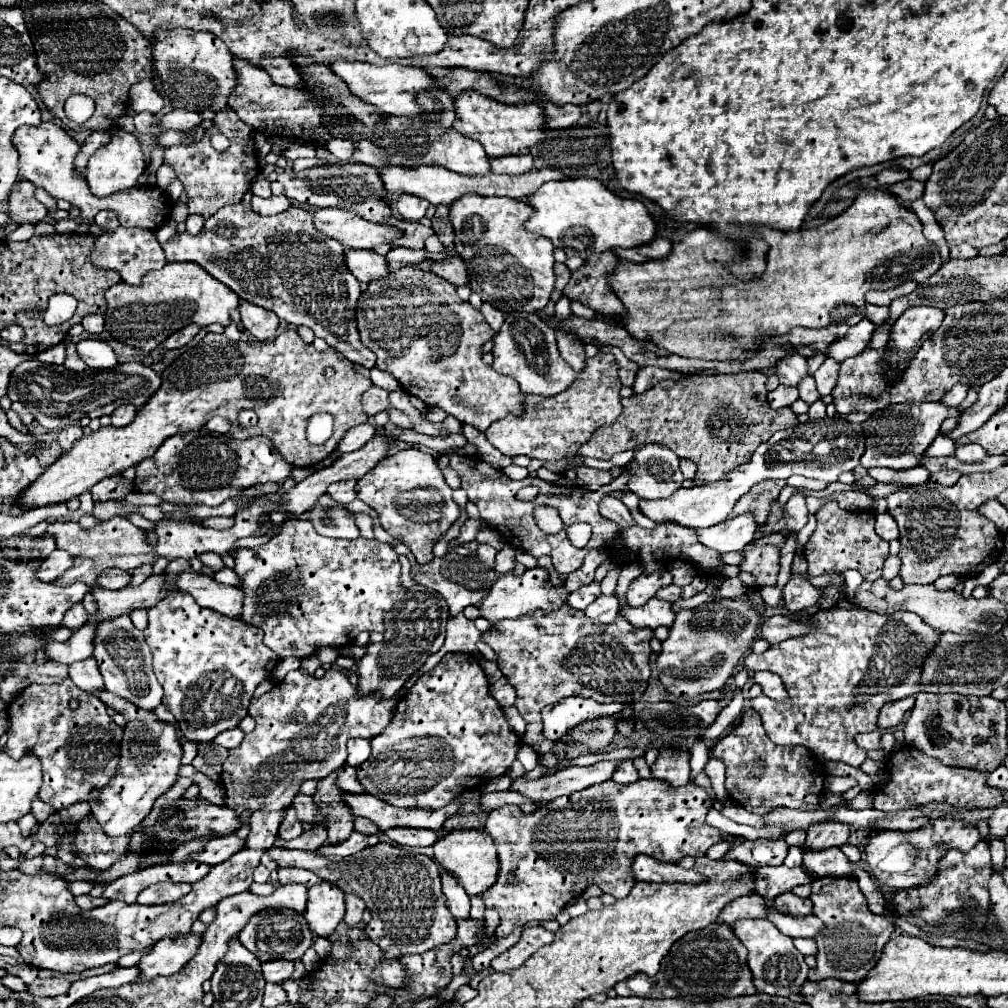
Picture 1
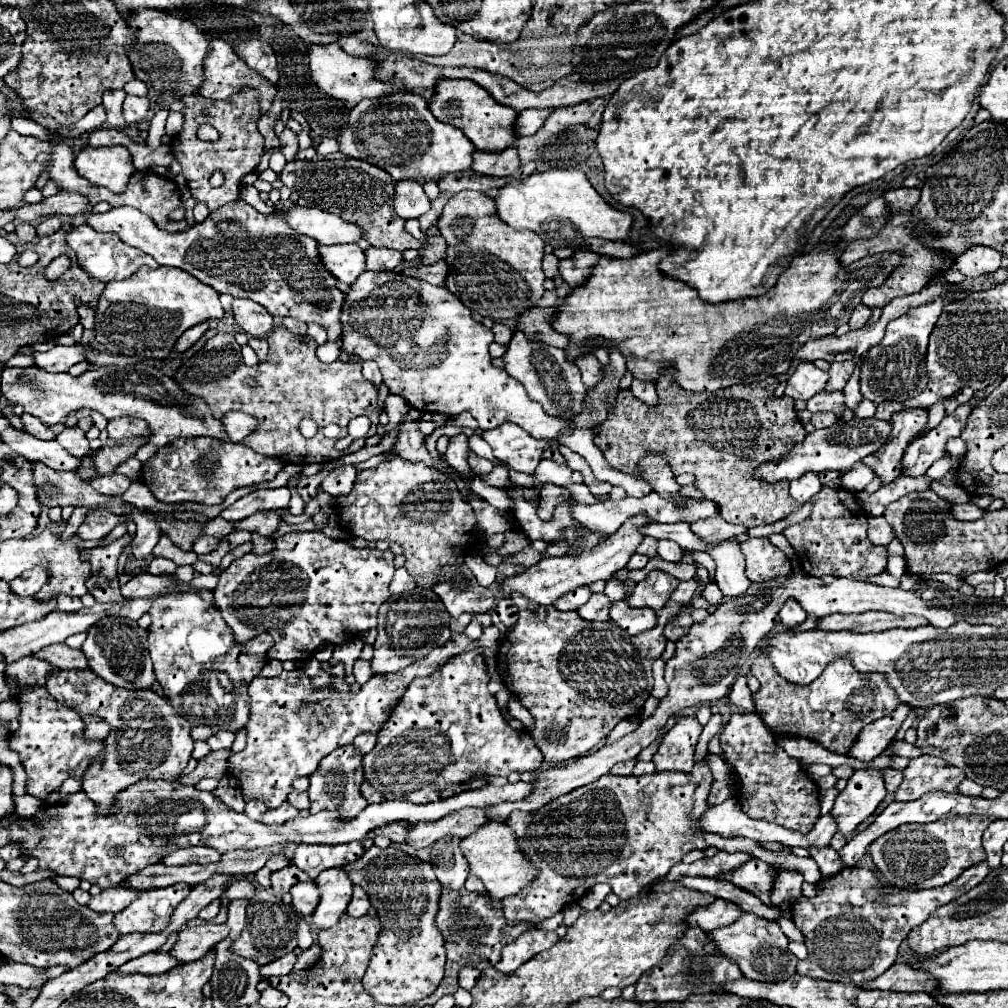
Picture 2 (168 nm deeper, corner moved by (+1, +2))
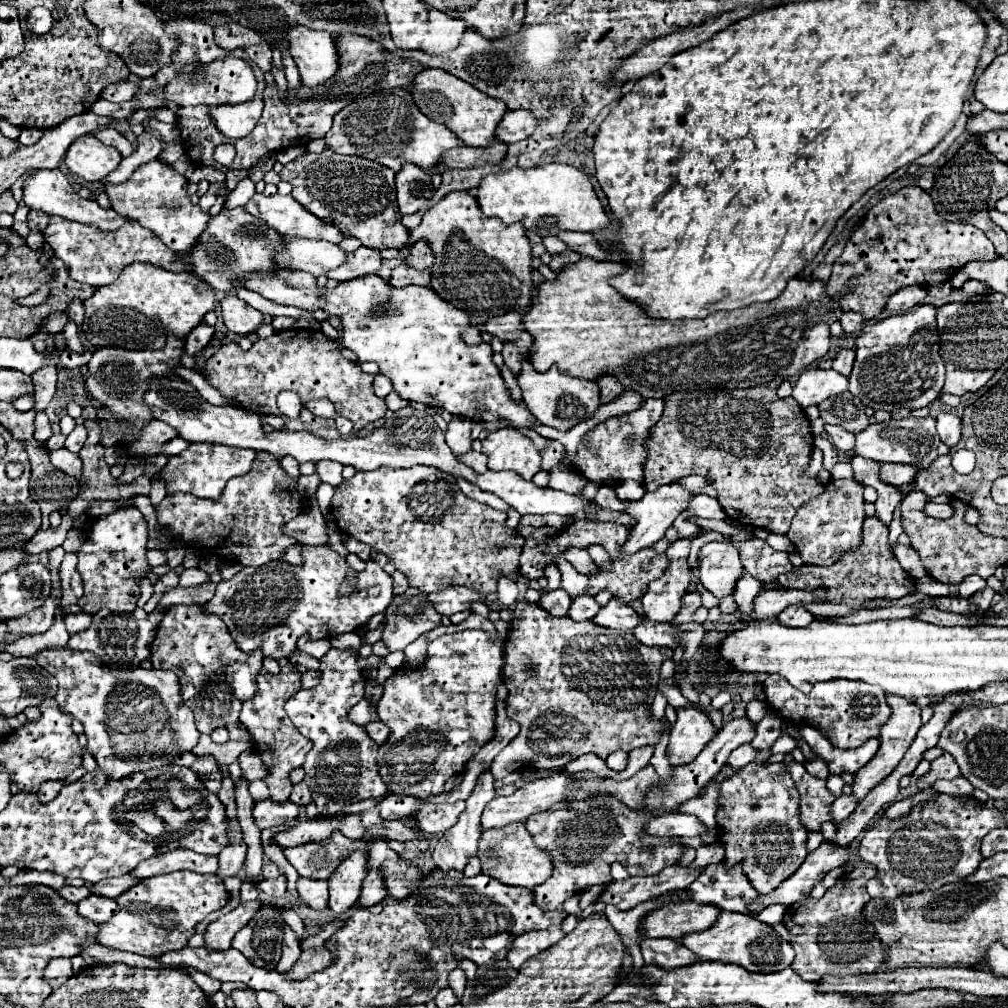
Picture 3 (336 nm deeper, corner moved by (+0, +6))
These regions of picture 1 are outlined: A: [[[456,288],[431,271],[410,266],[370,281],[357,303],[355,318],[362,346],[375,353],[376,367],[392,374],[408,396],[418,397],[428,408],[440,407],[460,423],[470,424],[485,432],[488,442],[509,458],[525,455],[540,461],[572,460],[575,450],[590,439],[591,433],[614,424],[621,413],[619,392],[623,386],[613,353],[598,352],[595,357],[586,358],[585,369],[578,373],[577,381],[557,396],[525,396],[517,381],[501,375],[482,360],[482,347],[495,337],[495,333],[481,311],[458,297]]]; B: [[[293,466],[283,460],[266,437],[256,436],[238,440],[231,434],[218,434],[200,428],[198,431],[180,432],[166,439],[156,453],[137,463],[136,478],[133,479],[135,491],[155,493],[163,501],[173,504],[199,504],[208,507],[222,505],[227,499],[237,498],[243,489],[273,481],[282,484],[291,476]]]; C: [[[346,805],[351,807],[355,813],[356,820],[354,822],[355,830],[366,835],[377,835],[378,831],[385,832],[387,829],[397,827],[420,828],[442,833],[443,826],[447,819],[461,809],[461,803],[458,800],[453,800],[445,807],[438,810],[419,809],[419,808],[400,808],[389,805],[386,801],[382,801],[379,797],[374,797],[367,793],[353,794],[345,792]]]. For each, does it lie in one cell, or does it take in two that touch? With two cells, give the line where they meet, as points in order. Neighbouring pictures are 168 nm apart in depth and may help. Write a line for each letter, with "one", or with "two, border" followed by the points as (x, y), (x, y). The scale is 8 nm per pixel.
A: two, border (525, 396), (525, 409), (522, 414), (518, 416), (509, 413), (493, 422), (484, 431)
B: one
C: two, border (356, 816), (369, 818), (380, 830)

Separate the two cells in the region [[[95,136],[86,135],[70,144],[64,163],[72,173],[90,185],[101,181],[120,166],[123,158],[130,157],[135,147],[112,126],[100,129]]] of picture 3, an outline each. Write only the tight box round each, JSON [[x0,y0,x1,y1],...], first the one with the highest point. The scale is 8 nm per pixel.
[[95,125,135,158],[64,135,122,185]]

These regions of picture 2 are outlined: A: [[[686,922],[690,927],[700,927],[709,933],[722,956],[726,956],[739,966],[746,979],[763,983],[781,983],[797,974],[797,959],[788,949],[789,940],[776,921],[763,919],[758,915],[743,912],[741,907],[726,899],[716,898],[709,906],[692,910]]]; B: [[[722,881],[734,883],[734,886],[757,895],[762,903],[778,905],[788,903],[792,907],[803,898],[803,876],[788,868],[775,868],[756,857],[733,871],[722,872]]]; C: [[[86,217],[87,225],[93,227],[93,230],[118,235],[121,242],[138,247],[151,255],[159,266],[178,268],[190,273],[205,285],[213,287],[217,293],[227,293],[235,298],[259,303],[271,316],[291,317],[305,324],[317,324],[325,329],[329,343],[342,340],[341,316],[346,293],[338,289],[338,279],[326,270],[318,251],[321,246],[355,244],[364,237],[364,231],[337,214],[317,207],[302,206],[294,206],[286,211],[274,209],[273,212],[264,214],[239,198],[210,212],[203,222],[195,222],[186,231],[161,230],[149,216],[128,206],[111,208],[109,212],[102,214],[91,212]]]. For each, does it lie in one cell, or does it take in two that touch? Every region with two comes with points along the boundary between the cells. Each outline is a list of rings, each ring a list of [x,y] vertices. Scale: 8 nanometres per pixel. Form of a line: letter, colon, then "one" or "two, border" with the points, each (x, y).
A: two, border (744, 912), (729, 924), (713, 929), (709, 933)
B: two, border (779, 869), (773, 880), (769, 896), (769, 900), (773, 904)
C: two, border (285, 211), (285, 219), (290, 226), (302, 234), (315, 238), (322, 245)

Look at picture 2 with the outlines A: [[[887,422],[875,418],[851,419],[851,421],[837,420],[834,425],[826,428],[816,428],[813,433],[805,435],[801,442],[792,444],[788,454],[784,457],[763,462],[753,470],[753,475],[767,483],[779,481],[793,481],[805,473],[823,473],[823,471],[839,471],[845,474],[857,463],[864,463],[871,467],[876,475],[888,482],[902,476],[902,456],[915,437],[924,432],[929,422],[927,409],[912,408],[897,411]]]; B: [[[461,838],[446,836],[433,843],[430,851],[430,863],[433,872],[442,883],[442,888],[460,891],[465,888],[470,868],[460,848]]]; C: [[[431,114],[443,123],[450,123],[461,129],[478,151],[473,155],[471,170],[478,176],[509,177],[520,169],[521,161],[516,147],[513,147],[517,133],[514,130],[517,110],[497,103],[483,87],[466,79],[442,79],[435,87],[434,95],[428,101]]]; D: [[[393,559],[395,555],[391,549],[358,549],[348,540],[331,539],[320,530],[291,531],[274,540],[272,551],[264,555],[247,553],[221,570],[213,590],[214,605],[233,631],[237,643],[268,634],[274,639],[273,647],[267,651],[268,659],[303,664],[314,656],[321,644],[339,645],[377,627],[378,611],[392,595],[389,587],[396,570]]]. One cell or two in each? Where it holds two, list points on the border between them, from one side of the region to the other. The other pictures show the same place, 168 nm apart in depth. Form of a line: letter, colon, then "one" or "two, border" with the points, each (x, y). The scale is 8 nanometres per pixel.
A: two, border (890, 422), (887, 439), (878, 449), (867, 455), (862, 461)
B: one
C: two, border (512, 146), (509, 145), (499, 152), (478, 151)
D: one

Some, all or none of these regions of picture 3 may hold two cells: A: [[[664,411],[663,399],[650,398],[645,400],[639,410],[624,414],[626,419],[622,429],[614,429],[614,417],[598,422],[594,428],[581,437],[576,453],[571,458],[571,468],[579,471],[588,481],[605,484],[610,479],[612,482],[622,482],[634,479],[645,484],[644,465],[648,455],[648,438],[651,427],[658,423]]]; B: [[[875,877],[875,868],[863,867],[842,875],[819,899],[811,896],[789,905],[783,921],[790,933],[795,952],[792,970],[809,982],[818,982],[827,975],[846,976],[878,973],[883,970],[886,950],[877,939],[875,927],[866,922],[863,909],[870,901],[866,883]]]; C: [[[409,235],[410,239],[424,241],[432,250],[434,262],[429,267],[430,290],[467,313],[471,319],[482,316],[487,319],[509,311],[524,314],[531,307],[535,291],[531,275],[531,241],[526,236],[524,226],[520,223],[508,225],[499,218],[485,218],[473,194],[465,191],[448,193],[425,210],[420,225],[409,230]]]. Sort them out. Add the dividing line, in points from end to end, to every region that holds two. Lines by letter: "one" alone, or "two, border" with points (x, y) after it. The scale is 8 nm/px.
A: one
B: one
C: one

